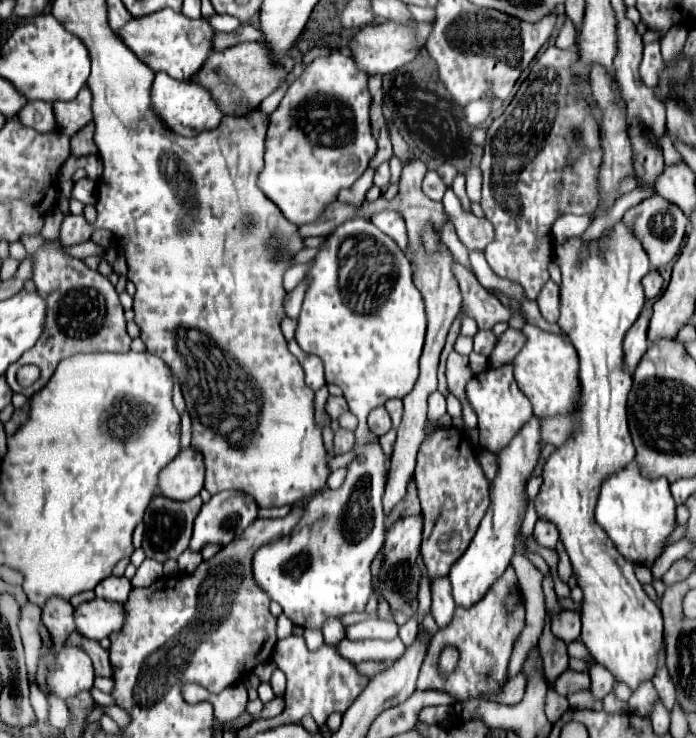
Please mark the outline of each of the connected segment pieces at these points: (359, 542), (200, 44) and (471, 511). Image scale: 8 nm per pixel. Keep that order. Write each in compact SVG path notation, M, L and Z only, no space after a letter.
M370 444L370 446L364 446L364 448L354 446L354 450L356 450L358 456L356 456L356 458L352 460L352 464L348 466L348 476L346 476L344 484L342 484L338 490L330 490L330 488L326 488L326 490L314 494L314 496L310 498L310 502L306 504L306 512L304 512L302 520L298 522L298 526L292 530L292 534L280 538L280 540L276 540L276 542L270 542L270 544L262 546L262 548L256 552L256 556L254 556L254 578L256 578L258 586L260 586L260 588L262 588L262 590L264 590L264 592L274 600L274 602L278 602L278 604L282 606L284 614L286 614L286 616L288 616L296 626L302 626L302 628L316 628L316 630L320 630L320 628L326 624L328 618L338 618L338 620L340 620L340 618L346 616L346 614L352 614L352 612L364 612L366 602L368 602L368 598L372 596L370 564L372 564L376 552L382 548L382 544L384 544L384 532L386 532L386 530L384 530L384 510L382 510L384 474L386 474L386 454L380 450L380 444Z
M164 8L160 12L128 20L120 30L116 30L116 34L154 72L164 70L168 76L176 80L190 80L212 52L214 30L202 18L188 20L184 14Z
M456 428L438 430L422 442L414 480L424 514L422 558L428 576L448 576L450 566L464 554L490 506L490 482L476 460L474 446L470 446L464 432Z

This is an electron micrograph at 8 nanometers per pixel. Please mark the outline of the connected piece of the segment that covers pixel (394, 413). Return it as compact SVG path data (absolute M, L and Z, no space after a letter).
M388 400L384 404L384 408L388 410L388 414L392 418L392 428L398 428L400 418L402 418L402 400Z

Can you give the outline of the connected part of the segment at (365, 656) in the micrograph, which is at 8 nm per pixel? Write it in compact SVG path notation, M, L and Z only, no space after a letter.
M344 638L338 644L338 652L350 662L364 660L390 660L394 662L404 654L404 644L400 638L394 640L348 640Z

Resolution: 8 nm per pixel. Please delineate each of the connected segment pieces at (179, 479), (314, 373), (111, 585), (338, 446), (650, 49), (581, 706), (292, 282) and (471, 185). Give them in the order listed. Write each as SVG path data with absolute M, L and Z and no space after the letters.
M194 448L182 450L162 472L158 478L160 494L166 498L176 498L184 502L194 498L204 488L204 462L202 454Z
M294 340L288 342L288 348L290 348L290 352L298 358L300 366L304 368L304 372L306 372L306 384L308 384L312 390L322 388L322 386L326 384L326 380L324 380L324 366L322 366L320 358L312 356L312 354L304 354Z
M110 576L110 578L104 578L96 588L96 596L98 598L106 598L106 600L114 600L114 602L126 602L128 600L128 594L132 590L132 584L128 578L124 576Z
M338 428L336 438L334 438L334 450L338 454L344 454L344 452L352 450L352 446L354 446L354 432L346 430L346 428Z
M660 41L646 44L640 63L640 78L642 82L646 86L654 88L658 84L658 76L660 76L662 68L664 68L664 64L662 64Z
M584 690L570 694L568 702L570 702L572 710L594 710L596 706L600 706L600 702L596 702L596 698L592 698L592 694L584 692Z
M313 259L305 264L297 264L287 270L284 275L284 288L287 292L292 291L310 271L314 262Z
M470 168L466 172L466 192L472 202L480 202L480 186L482 186L482 176L478 168Z

